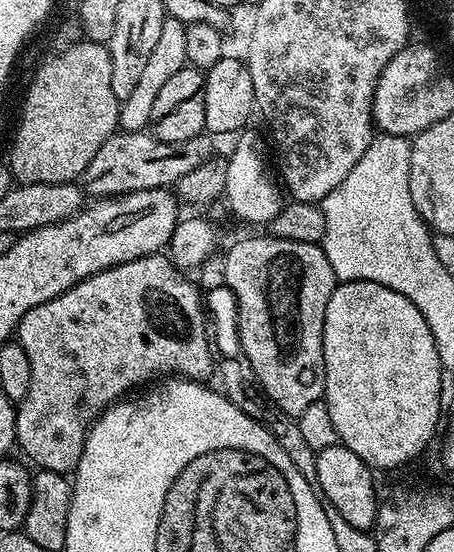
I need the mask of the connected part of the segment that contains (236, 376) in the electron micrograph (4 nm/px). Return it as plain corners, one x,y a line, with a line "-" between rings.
236,356
236,358
219,359
216,370
222,376
222,384
226,398
233,402
238,409
243,410
244,414
253,417
254,420
261,420
270,433
279,442
281,449
284,450
296,470
303,475
304,480
312,487
313,493
321,497
319,478
316,471
317,453
312,450
308,442
301,436
301,431
297,419
282,412
278,407
270,405
262,386
256,378
255,371
252,370
252,364
246,357

